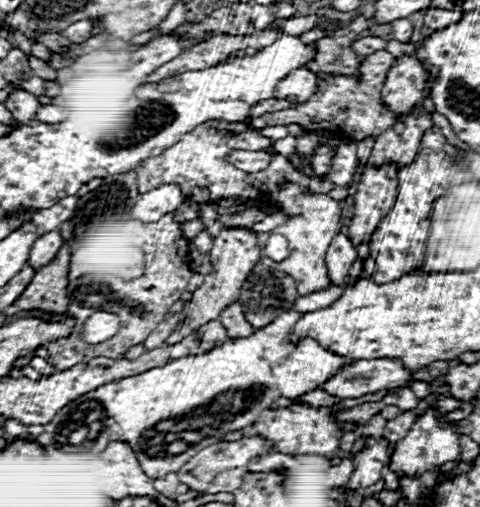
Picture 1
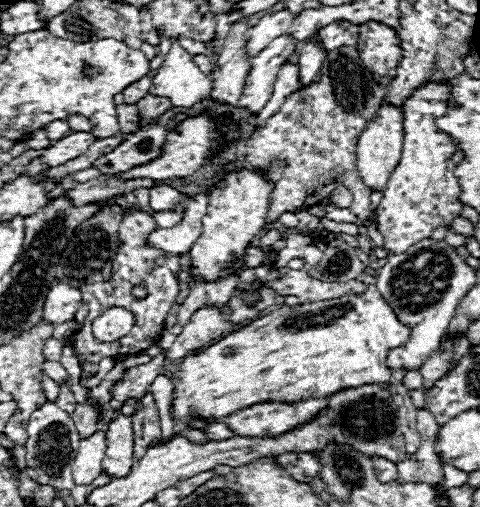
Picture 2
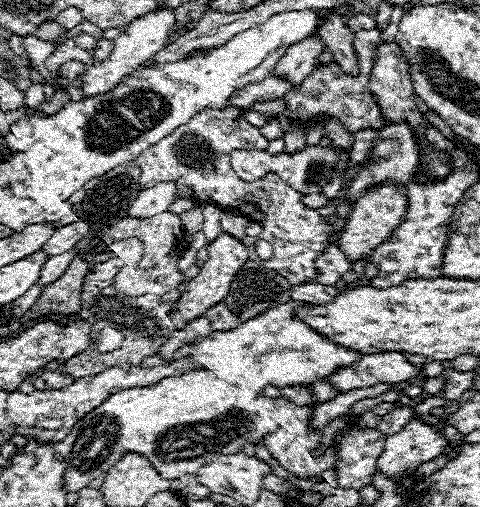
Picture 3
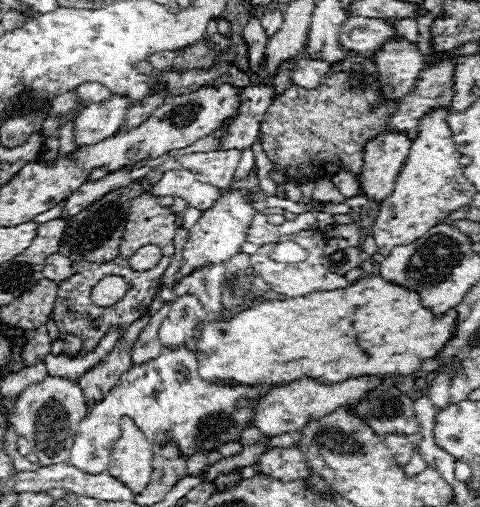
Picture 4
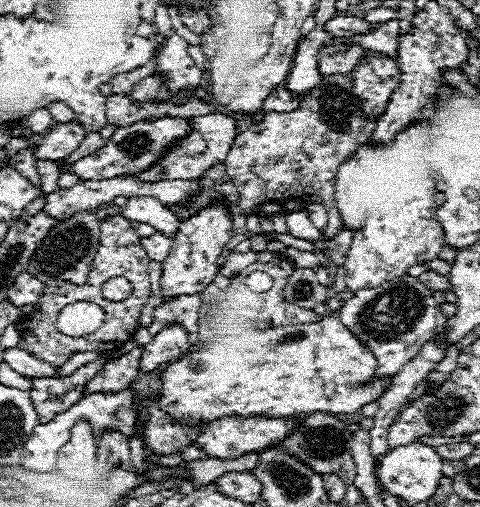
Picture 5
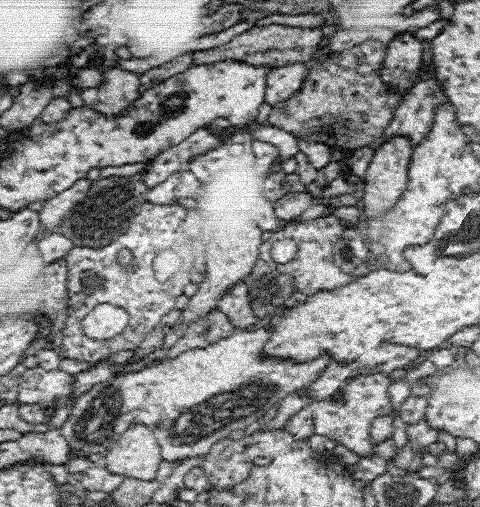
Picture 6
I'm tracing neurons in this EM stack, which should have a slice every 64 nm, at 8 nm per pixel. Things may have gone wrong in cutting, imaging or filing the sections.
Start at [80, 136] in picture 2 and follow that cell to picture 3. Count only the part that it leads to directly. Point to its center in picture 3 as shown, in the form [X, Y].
[148, 35]

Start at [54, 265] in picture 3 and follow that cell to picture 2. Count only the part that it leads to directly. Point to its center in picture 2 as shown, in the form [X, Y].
[62, 303]

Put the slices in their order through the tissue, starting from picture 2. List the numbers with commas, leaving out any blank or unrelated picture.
2, 5, 4, 6, 1, 3

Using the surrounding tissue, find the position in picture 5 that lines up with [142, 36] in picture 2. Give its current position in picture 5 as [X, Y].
[141, 22]

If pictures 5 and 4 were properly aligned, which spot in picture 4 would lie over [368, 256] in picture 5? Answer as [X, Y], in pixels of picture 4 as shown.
[399, 214]

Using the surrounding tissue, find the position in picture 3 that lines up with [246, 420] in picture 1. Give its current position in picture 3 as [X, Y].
[261, 438]

